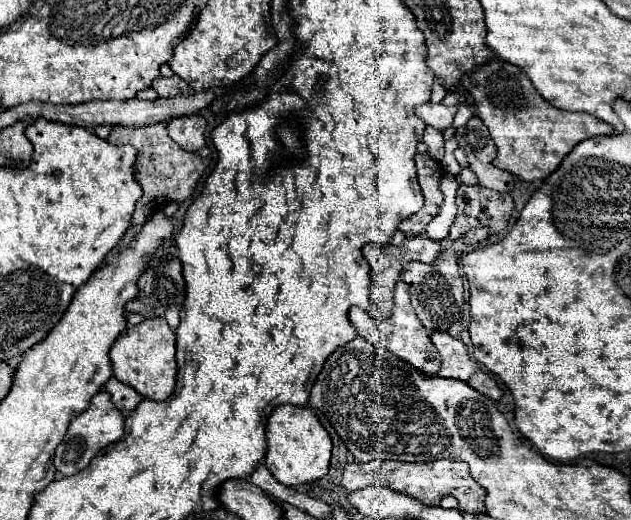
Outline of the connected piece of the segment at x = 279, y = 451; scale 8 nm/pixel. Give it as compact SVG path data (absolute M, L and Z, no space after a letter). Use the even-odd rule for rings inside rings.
M278 405L268 419L266 437L268 437L268 451L264 465L282 485L288 487L306 485L328 475L332 441L328 431L320 425L316 415L308 407Z

